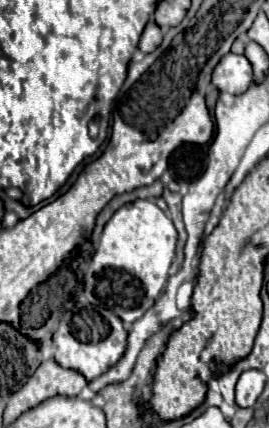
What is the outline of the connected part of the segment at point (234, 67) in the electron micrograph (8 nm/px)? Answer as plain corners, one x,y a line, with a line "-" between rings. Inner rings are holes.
227,54
213,70
213,86
217,86
221,92
241,94
251,82
253,68
243,54

